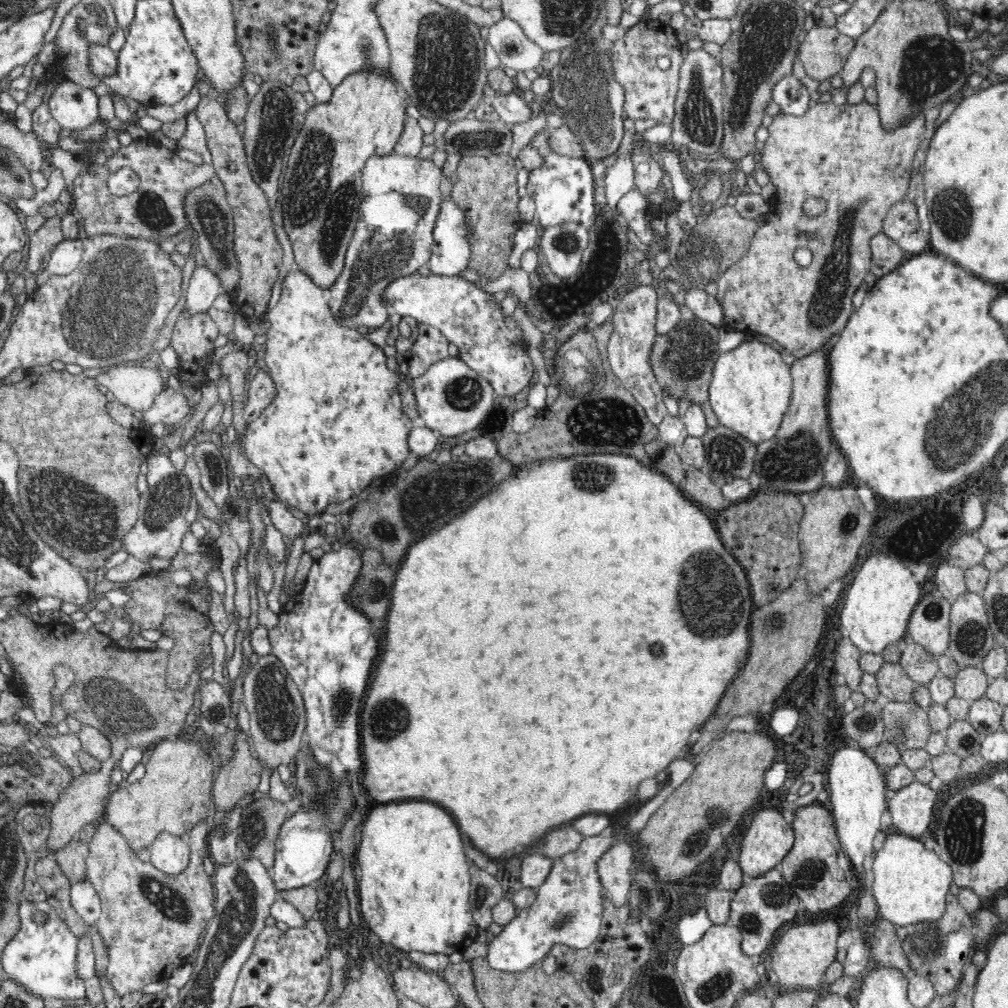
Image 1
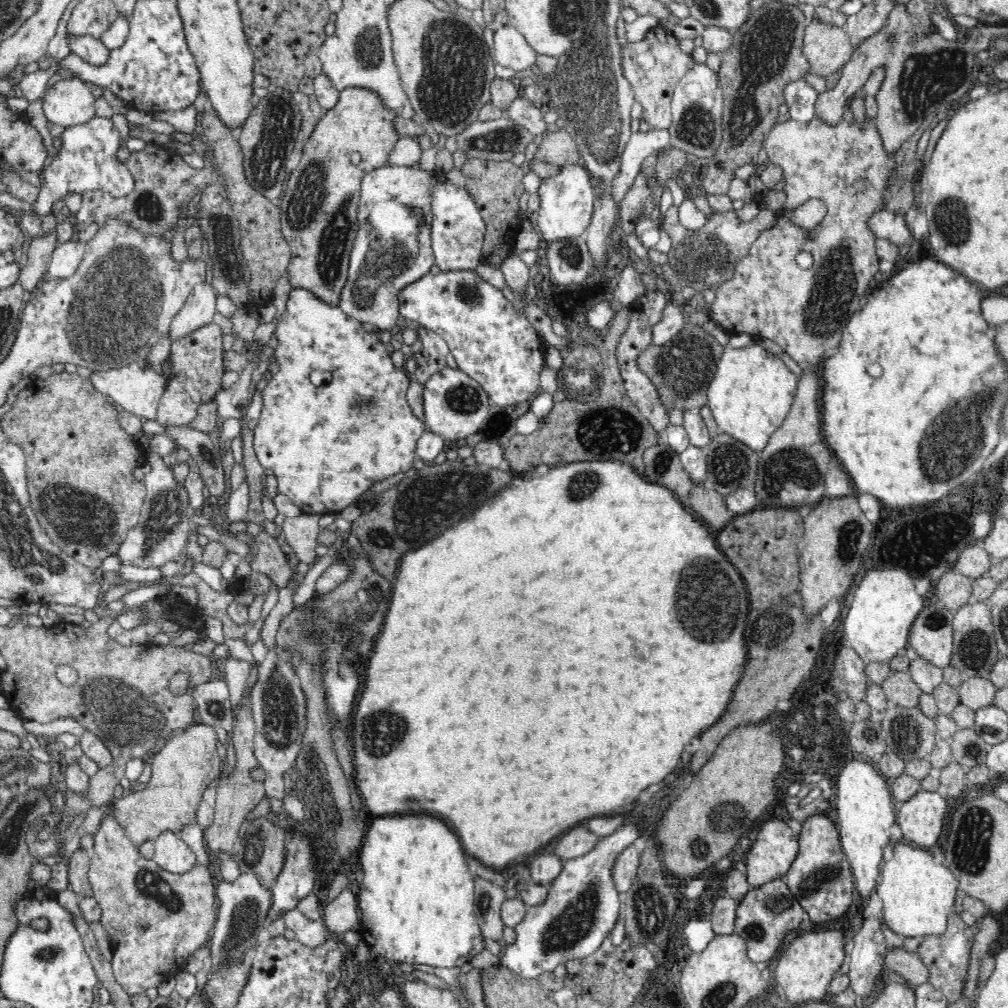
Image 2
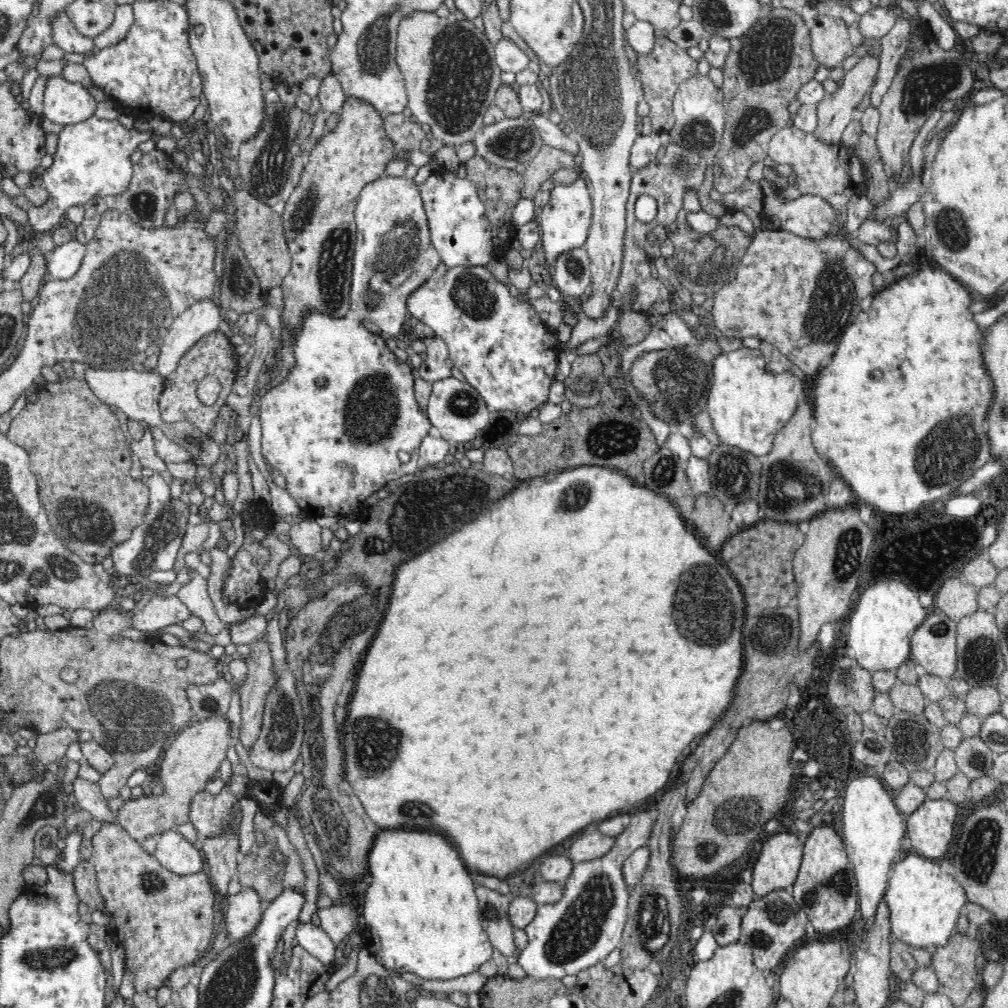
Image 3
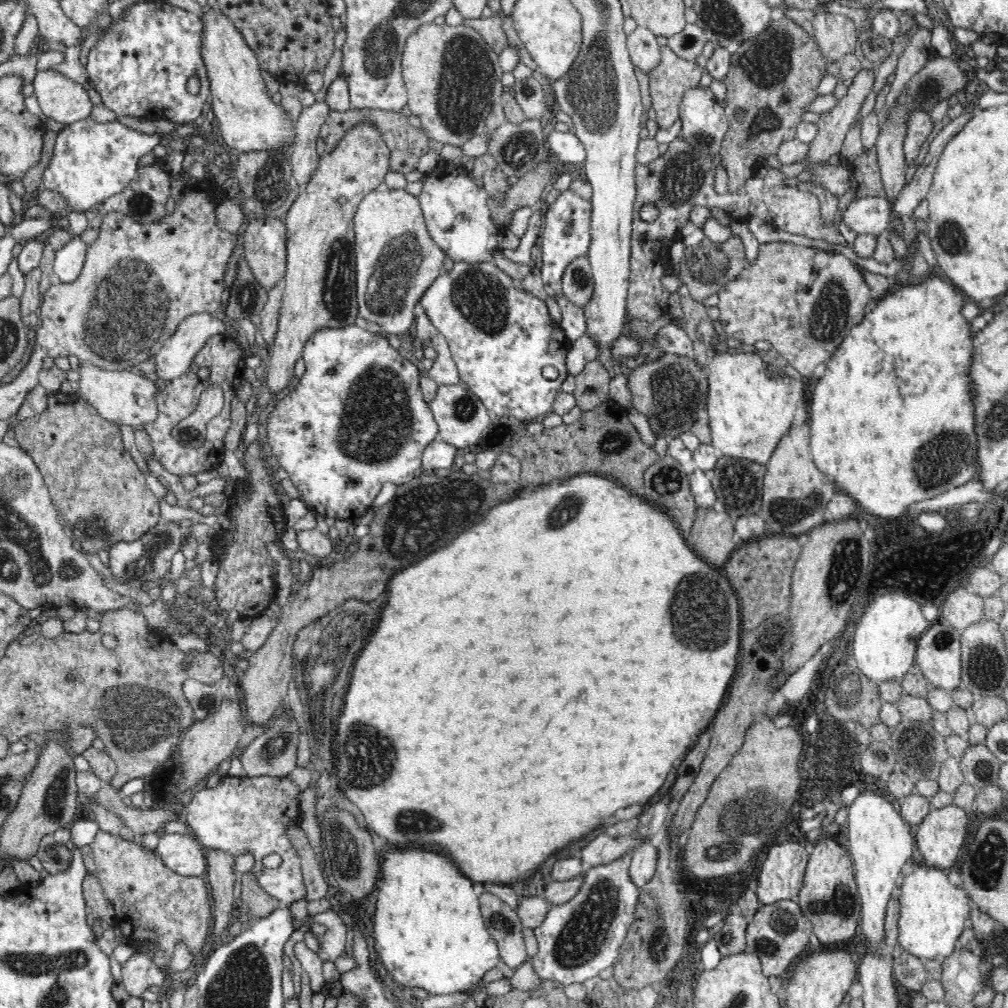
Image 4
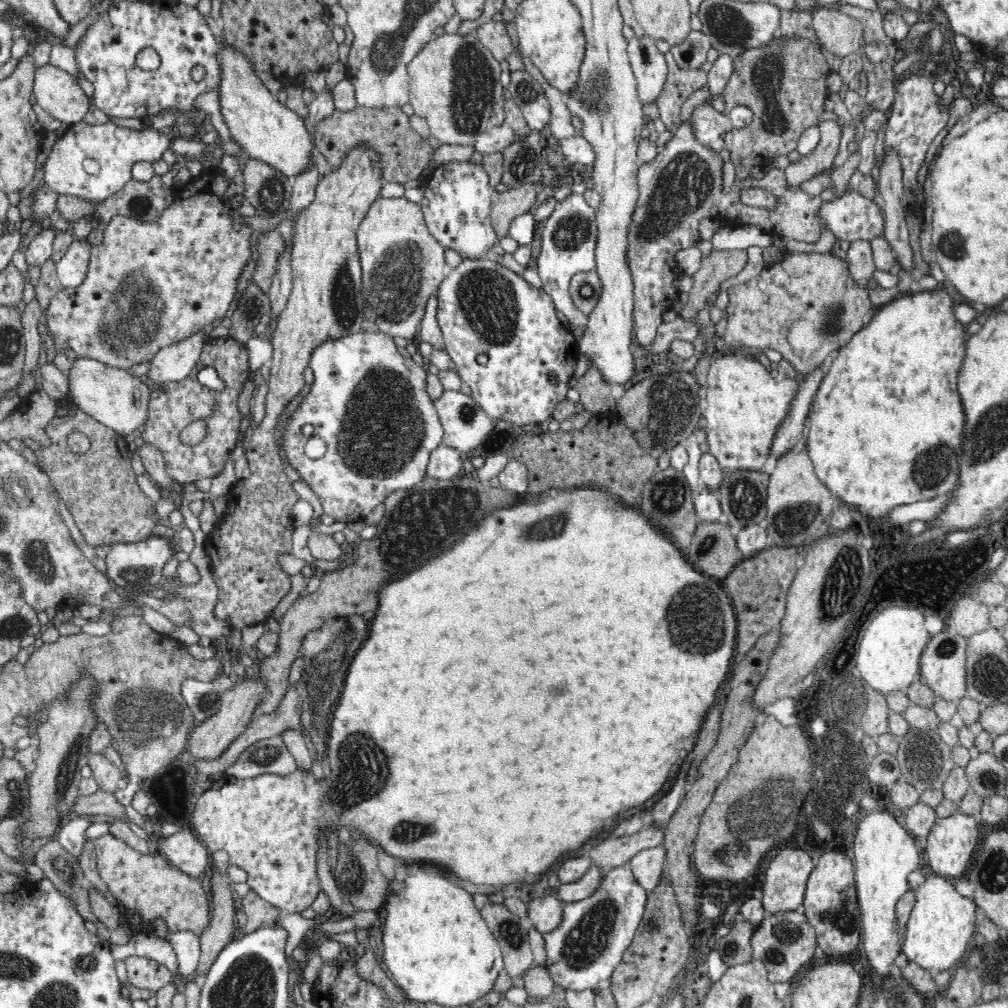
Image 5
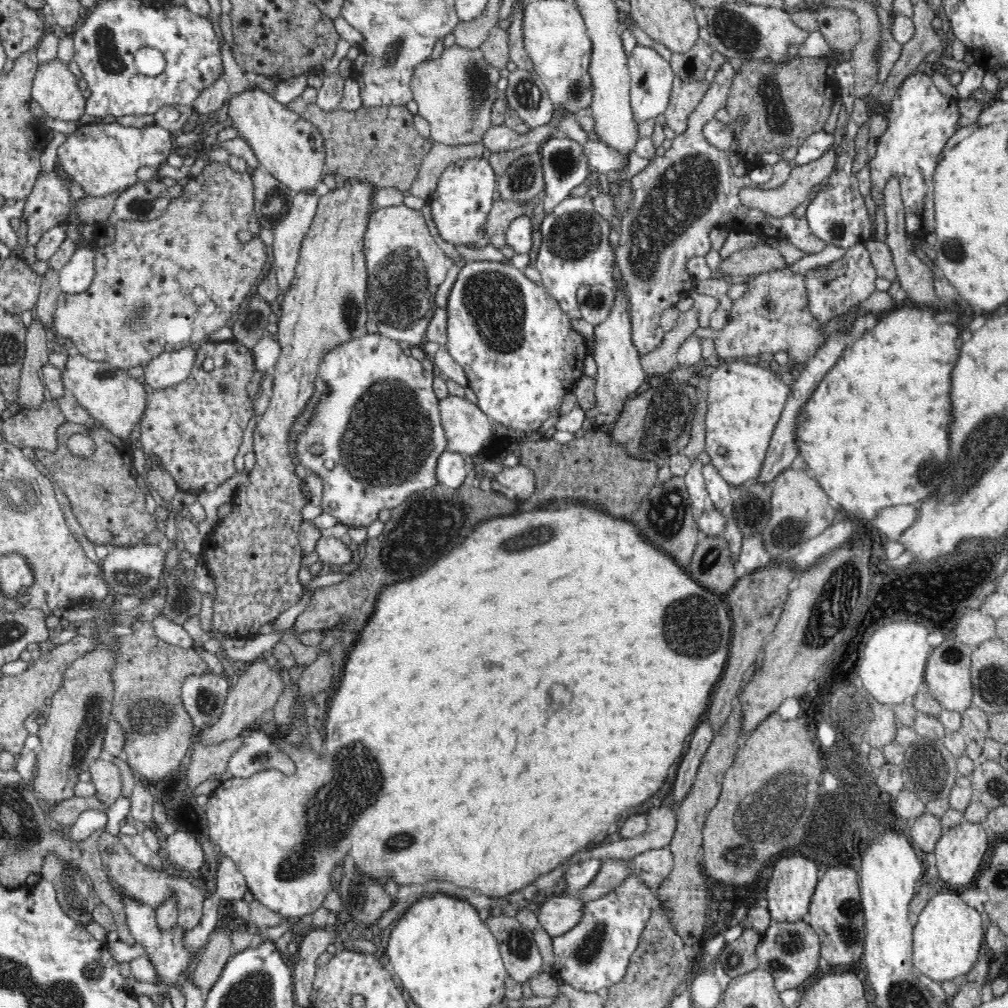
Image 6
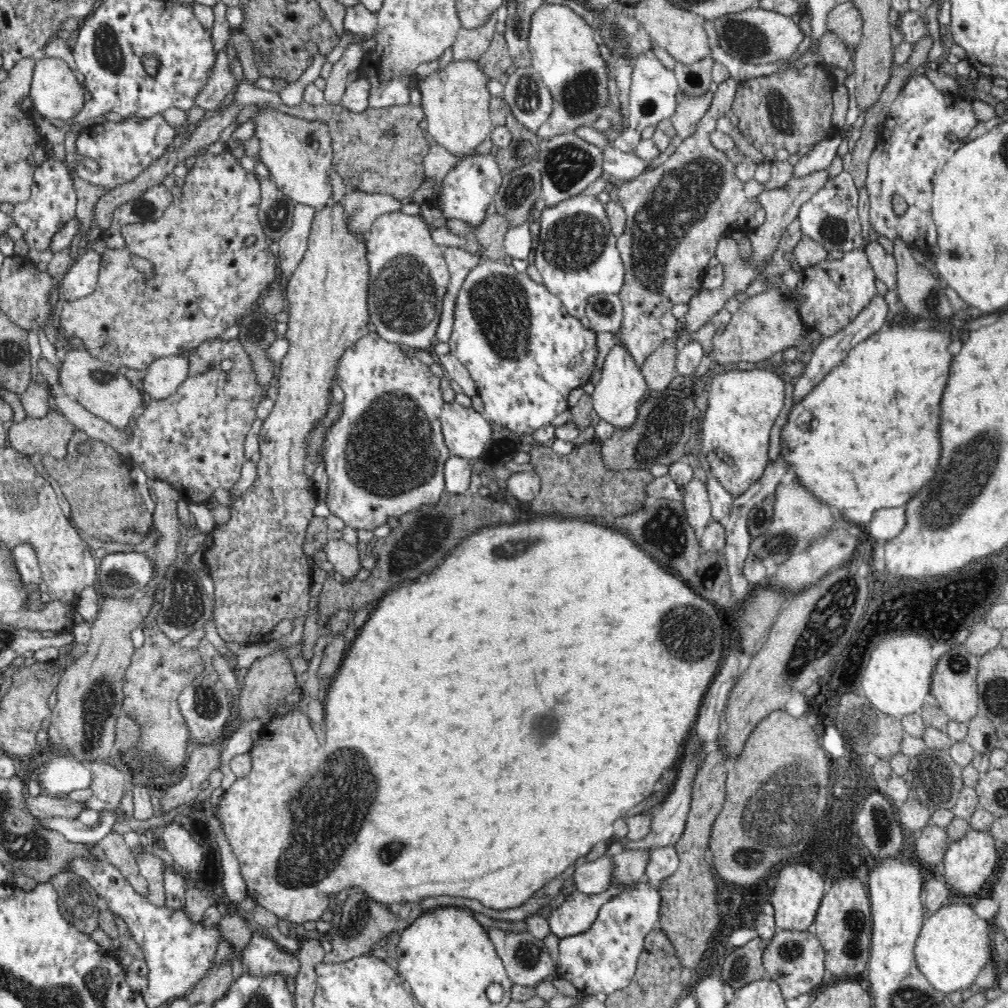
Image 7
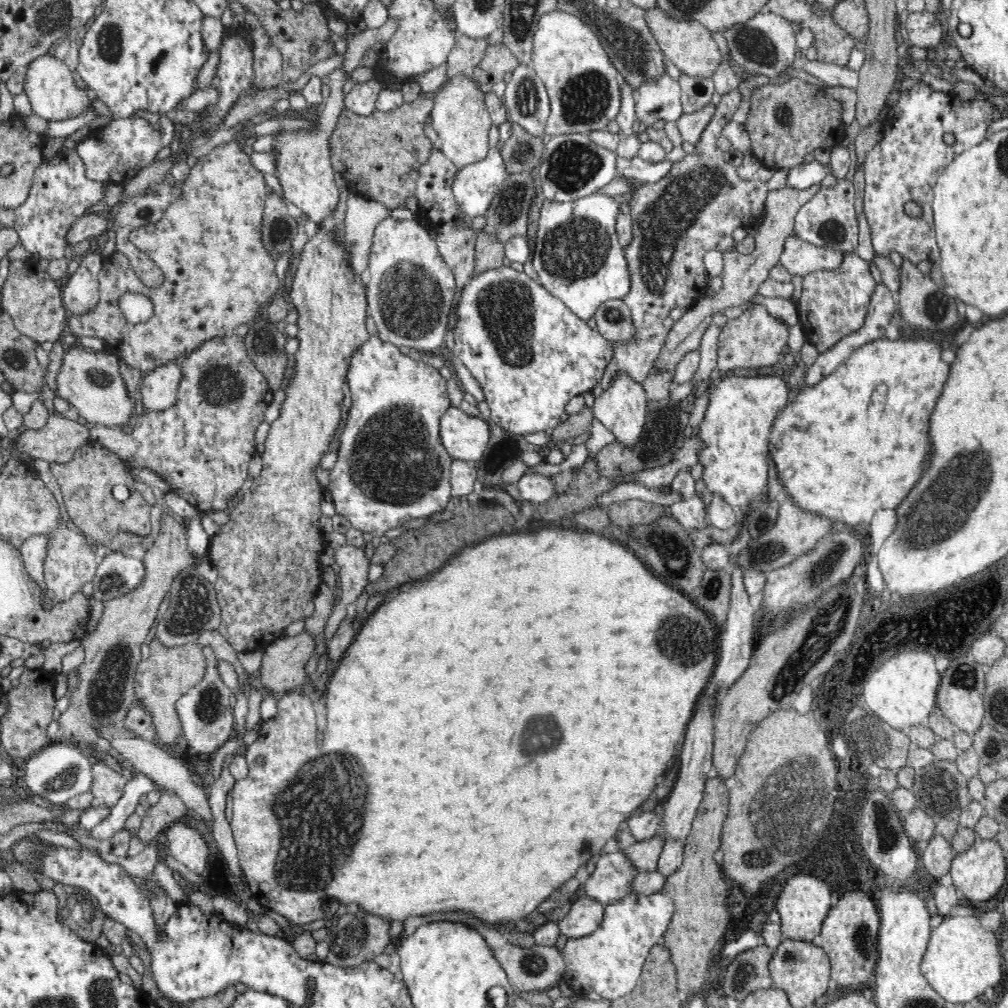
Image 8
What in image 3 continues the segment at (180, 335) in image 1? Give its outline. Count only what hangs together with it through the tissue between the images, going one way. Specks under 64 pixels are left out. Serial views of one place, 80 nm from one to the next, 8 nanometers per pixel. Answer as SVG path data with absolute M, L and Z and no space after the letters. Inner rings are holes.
M214 330L211 334L204 335L203 338L186 355L179 359L177 370L166 379L164 391L159 396L159 410L163 424L173 424L176 422L192 422L198 426L204 434L210 434L214 430L214 425L218 421L219 410L227 402L228 394L237 378L238 362L235 359L235 348L228 337L219 330ZM207 377L218 378L221 383L217 406L208 407L202 403L200 395L197 394L198 386Z

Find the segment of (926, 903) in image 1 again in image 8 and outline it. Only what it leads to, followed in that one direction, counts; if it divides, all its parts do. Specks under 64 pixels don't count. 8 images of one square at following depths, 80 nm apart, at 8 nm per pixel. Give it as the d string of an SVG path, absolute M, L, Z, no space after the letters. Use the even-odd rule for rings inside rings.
M964 914L964 916L960 916L958 920L956 920L956 918L952 918L952 920L944 920L944 922L942 922L938 928L934 928L934 930L932 930L932 936L927 936L927 943L925 944L925 948L927 949L924 949L923 954L919 956L920 970L923 973L924 978L930 983L930 986L932 986L933 989L950 1005L968 1004L968 1002L971 1002L974 1005L976 1002L984 998L984 994L986 994L986 988L998 988L998 986L1002 984L1005 971L1002 969L1003 963L999 951L999 941L997 940L997 935L996 933L992 933L991 931L988 931L986 928L984 928L976 916Z

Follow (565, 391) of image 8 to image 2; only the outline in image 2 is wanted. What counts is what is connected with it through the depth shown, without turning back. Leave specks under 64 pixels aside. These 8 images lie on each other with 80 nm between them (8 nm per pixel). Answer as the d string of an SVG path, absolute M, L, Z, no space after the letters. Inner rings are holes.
M475 269L424 275L400 287L395 292L395 300L398 300L398 312L403 322L428 327L444 339L458 368L462 368L466 375L473 376L485 388L494 410L514 404L530 404L542 391L540 373L547 353L542 336L532 327L524 309L516 309L500 289L480 278Z

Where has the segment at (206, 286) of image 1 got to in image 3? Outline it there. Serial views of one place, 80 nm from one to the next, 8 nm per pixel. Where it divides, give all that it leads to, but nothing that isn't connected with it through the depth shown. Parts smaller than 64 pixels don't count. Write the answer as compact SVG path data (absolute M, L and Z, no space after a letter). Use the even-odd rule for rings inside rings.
M200 298L188 310L178 314L164 336L163 346L159 348L156 372L167 378L179 366L179 359L187 354L204 335L219 330L223 317L220 307L210 298Z

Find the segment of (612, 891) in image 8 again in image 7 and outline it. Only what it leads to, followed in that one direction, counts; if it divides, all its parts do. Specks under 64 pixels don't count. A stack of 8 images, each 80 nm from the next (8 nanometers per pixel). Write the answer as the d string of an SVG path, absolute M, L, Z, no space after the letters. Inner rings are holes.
M613 854L590 860L590 864L582 865L576 870L576 891L588 895L603 894L613 886L614 872Z

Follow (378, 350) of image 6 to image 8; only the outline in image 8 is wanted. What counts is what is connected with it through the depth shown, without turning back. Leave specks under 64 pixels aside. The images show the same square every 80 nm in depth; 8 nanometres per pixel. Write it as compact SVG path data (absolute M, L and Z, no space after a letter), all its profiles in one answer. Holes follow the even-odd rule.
M378 335L371 336L353 355L350 367L347 368L347 374L344 375L344 380L346 378L348 378L348 384L350 384L350 394L348 396L352 396L352 408L350 408L350 414L348 414L348 422L340 430L340 436L338 436L338 452L340 452L340 456L338 456L338 464L332 468L332 474L329 475L330 484L328 488L330 488L330 491L326 492L326 494L332 494L332 500L336 504L335 513L345 516L352 524L352 528L361 530L363 533L372 534L376 541L385 540L384 534L388 530L398 528L398 526L404 524L411 524L414 518L422 518L424 514L430 514L431 511L442 510L452 496L450 464L452 464L453 458L448 454L439 435L440 420L446 413L447 408L451 406L447 381L440 374L440 370L428 366L420 359L413 360L408 356L404 356L404 354L400 353L398 347L382 341Z

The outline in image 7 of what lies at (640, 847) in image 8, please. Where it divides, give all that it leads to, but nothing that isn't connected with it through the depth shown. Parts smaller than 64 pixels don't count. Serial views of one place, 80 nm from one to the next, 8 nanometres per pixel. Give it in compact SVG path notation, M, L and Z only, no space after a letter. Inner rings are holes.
M616 850L613 854L613 886L628 885L643 880L651 850Z

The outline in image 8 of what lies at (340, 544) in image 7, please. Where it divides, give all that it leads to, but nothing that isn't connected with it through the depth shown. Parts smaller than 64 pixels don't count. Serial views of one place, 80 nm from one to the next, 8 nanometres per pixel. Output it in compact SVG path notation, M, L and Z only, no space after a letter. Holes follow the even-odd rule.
M344 544L335 551L335 562L340 566L338 574L338 588L340 600L331 609L330 618L323 631L321 642L329 643L338 630L341 622L351 611L350 607L358 600L368 586L368 568L370 558L362 548Z

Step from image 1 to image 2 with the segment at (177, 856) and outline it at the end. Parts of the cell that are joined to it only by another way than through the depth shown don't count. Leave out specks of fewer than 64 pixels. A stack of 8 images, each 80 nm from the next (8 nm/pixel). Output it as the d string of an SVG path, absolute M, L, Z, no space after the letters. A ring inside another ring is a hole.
M164 832L153 843L153 862L168 872L182 874L198 863L196 854L182 841L179 833Z

